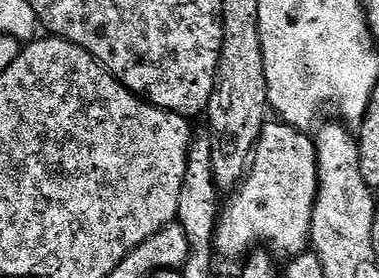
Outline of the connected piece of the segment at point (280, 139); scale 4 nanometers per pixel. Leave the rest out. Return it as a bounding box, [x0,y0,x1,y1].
[215,120,317,259]

